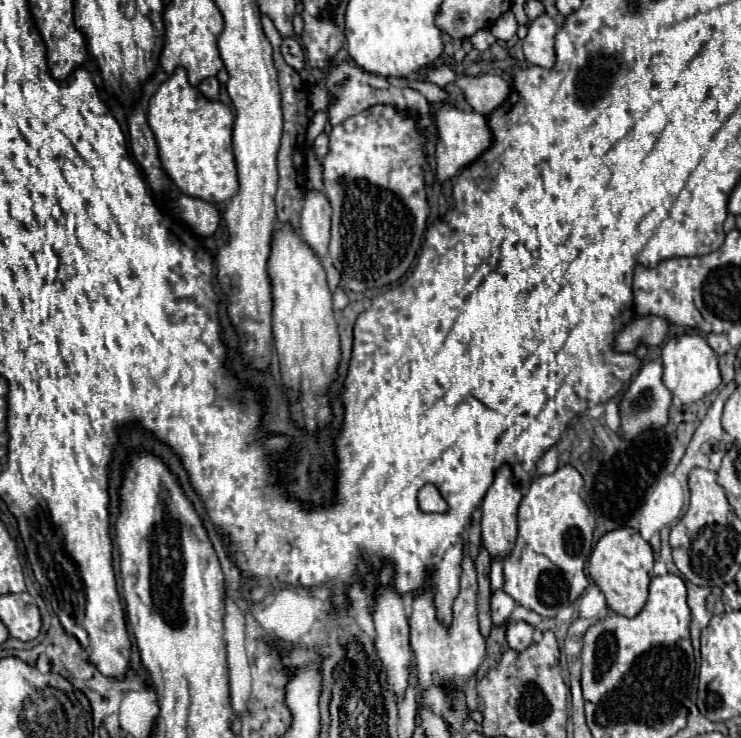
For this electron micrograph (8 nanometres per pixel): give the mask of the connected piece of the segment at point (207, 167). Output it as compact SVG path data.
M183 67L163 81L157 93L149 99L147 119L159 145L161 167L183 195L209 203L223 203L237 193L239 181L231 149L233 109L221 101L209 101L187 81L187 71Z

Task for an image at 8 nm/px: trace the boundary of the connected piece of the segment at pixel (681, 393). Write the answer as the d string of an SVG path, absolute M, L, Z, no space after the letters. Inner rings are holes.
M685 333L685 335L669 339L663 345L661 359L663 359L663 367L665 367L663 383L683 405L689 405L689 403L703 399L707 393L715 391L721 383L721 375L719 375L719 367L717 367L717 355L709 347L707 339L697 335L697 333Z

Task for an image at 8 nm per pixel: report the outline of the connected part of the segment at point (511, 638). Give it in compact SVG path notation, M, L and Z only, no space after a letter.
M519 621L515 625L507 625L507 641L513 651L527 649L533 643L533 627L525 621Z

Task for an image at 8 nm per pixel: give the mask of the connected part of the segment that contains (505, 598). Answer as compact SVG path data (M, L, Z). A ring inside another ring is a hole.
M495 591L491 597L491 615L493 615L493 625L501 627L505 625L507 617L511 615L515 607L515 601L505 593L505 591Z

